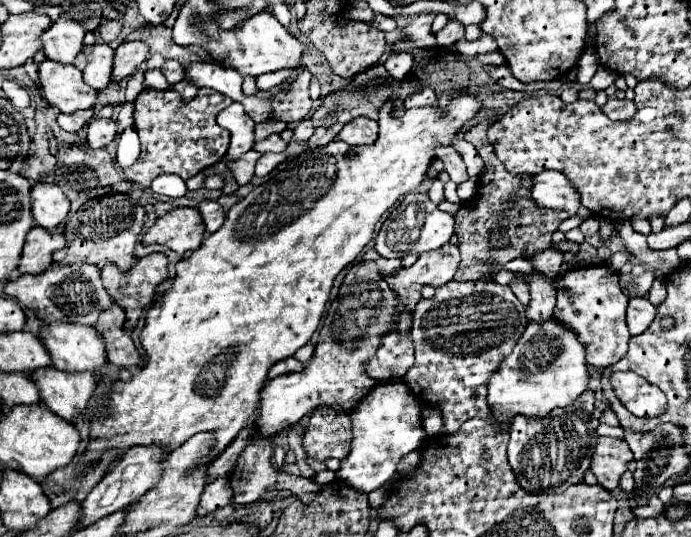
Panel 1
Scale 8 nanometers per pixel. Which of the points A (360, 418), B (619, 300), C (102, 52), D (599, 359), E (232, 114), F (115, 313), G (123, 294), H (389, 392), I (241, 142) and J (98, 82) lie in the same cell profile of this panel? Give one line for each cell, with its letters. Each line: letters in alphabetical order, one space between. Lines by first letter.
A H
B D
C J
E I
F
G

